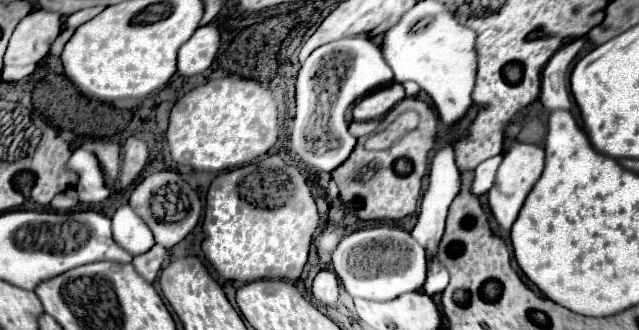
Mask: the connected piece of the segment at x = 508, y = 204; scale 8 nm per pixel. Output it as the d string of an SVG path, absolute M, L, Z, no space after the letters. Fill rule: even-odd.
M515 142L509 150L503 152L503 162L499 166L499 178L497 182L491 186L491 190L487 192L487 204L489 210L499 226L501 232L509 232L513 222L517 220L517 214L529 194L529 190L535 186L535 182L539 180L541 172L543 172L543 162L545 162L545 152L543 146L535 146L535 144L525 144L525 142Z

